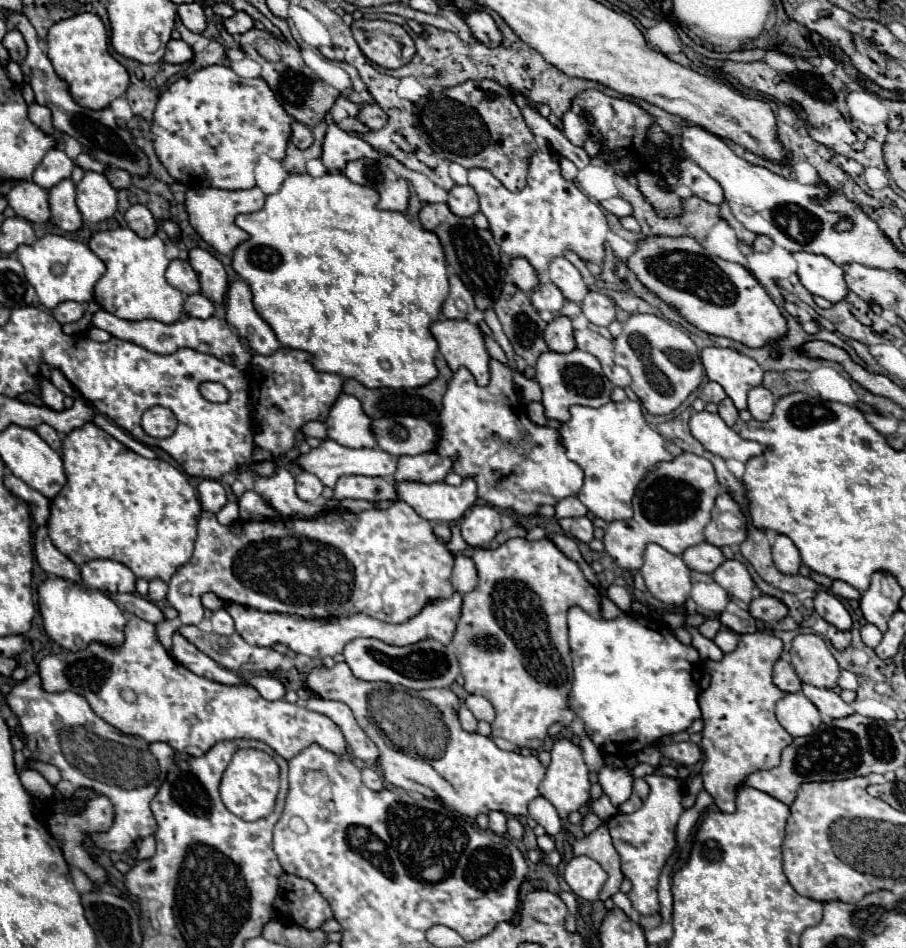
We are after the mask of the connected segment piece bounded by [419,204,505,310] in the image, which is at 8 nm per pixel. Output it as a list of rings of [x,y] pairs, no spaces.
[[[427,204],[427,206],[423,206],[423,210],[419,212],[419,222],[421,222],[423,230],[429,230],[439,238],[439,242],[445,250],[447,264],[453,268],[453,272],[469,288],[469,292],[475,298],[475,306],[479,310],[491,308],[493,302],[497,300],[493,296],[501,294],[503,278],[505,278],[505,274],[501,270],[501,252],[499,252],[499,246],[495,244],[491,232],[475,228],[471,218],[455,216],[447,208],[447,204]]]

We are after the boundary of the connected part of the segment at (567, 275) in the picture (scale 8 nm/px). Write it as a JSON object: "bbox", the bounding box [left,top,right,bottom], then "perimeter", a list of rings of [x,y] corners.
{"bbox":[547,258,589,302],"perimeter":[[[559,258],[559,260],[553,260],[551,262],[551,268],[547,270],[549,274],[549,280],[563,292],[563,296],[571,302],[581,302],[585,298],[585,294],[589,292],[587,284],[583,282],[581,274],[577,272],[577,268],[565,260],[565,258]]]}

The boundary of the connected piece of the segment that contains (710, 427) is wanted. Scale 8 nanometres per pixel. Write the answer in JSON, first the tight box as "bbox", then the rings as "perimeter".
{"bbox":[689,410,765,462],"perimeter":[[[705,410],[695,412],[689,418],[689,430],[703,444],[705,450],[713,452],[715,456],[721,456],[723,460],[735,458],[747,462],[749,458],[759,456],[765,450],[761,444],[743,440],[733,428],[727,428],[719,414],[711,414]]]}

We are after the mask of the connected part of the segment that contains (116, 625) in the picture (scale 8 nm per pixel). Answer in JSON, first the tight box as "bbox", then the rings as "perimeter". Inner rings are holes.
{"bbox":[37,576,125,652],"perimeter":[[[49,576],[37,590],[39,594],[39,610],[43,616],[45,632],[55,640],[59,646],[77,652],[87,648],[91,642],[101,642],[107,646],[119,646],[123,642],[123,628],[125,628],[125,614],[123,610],[107,598],[99,590],[83,588],[71,580]]]}

